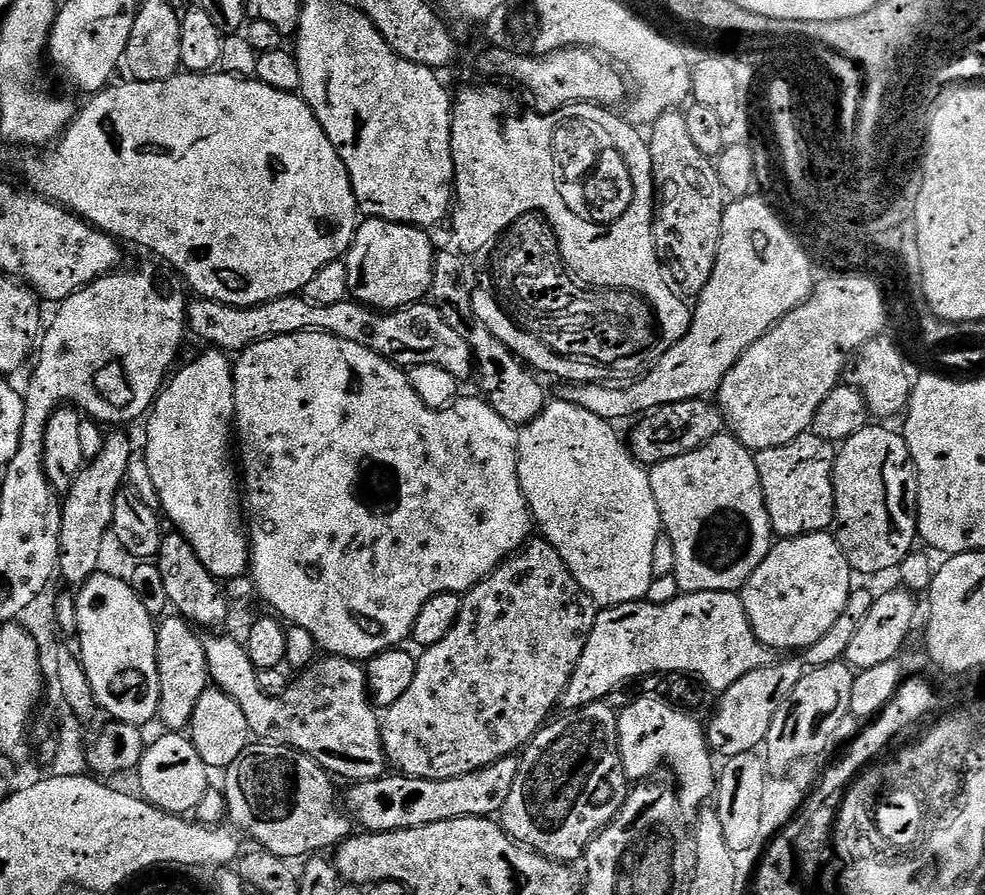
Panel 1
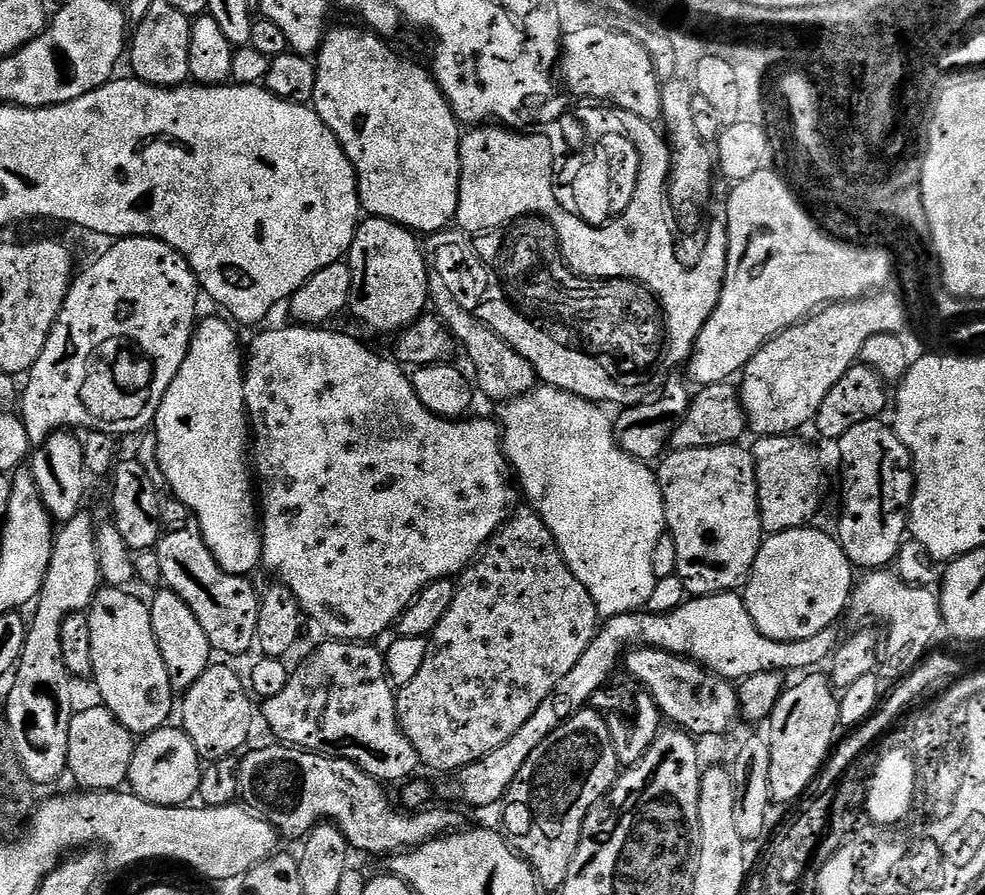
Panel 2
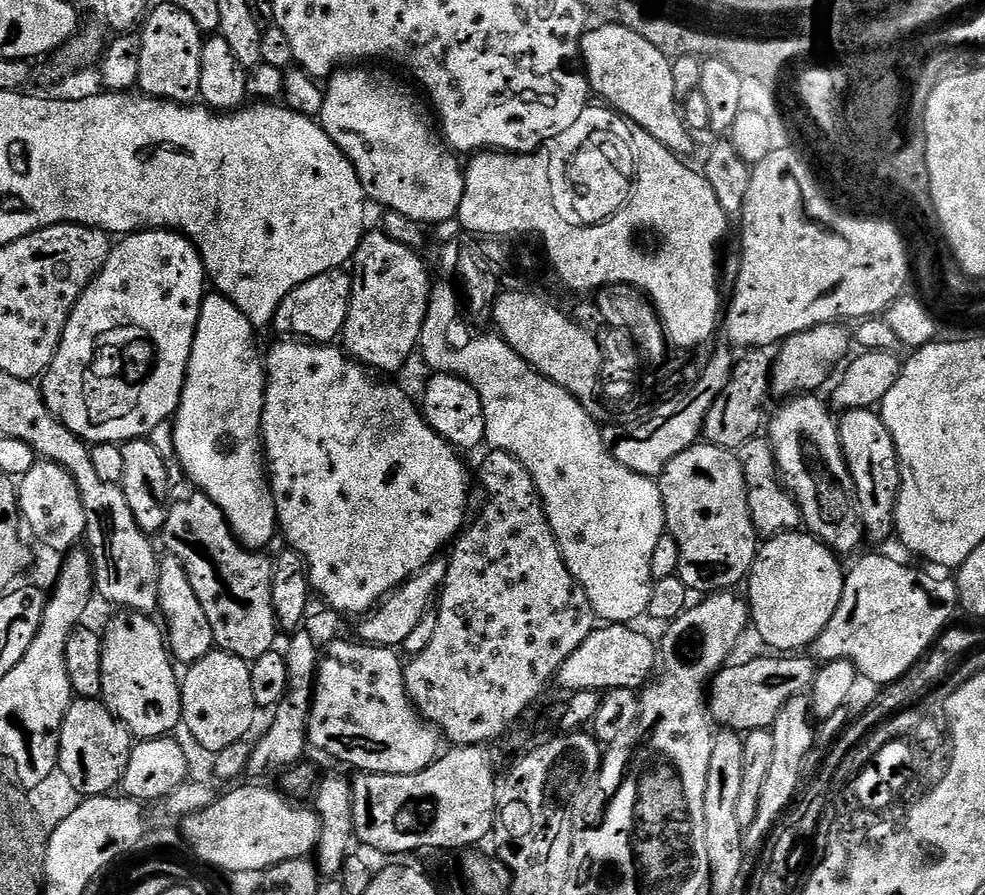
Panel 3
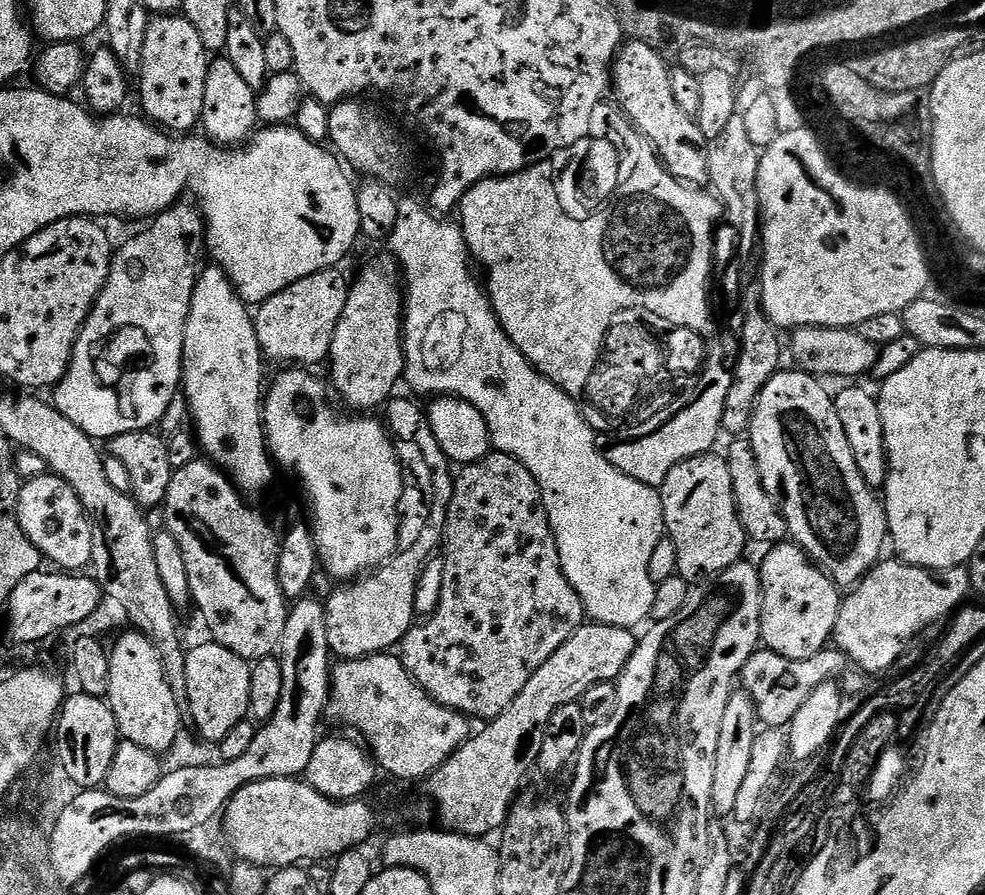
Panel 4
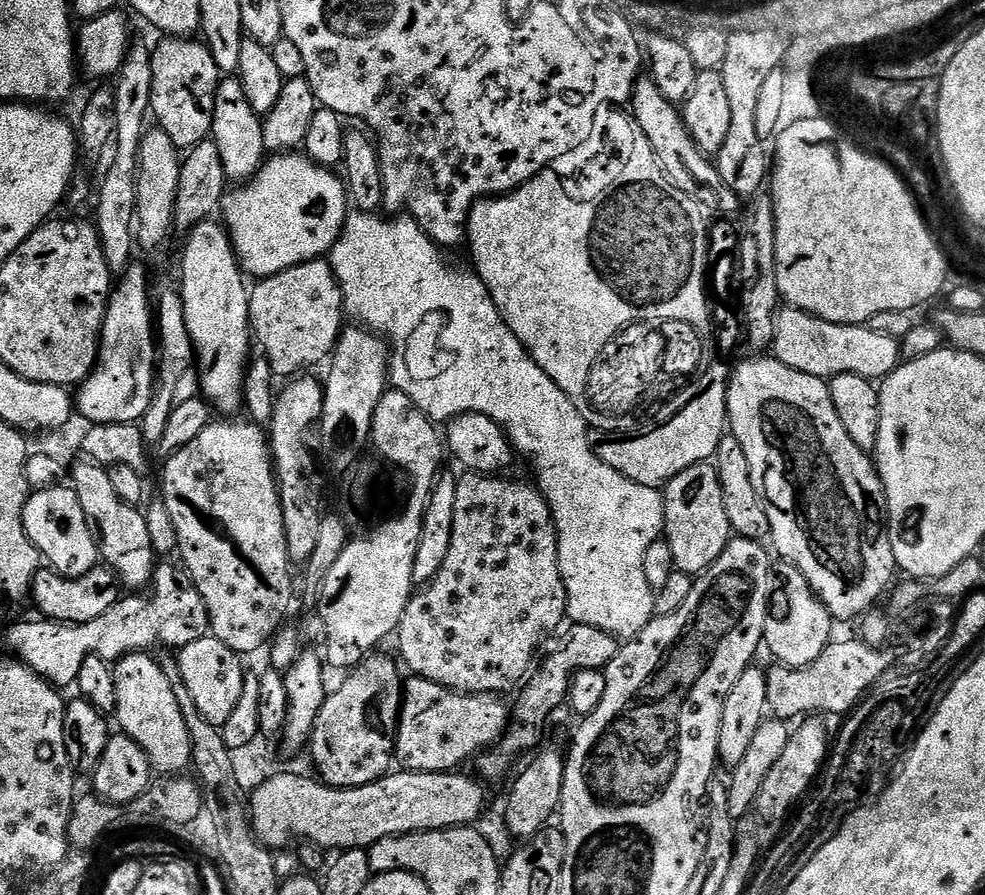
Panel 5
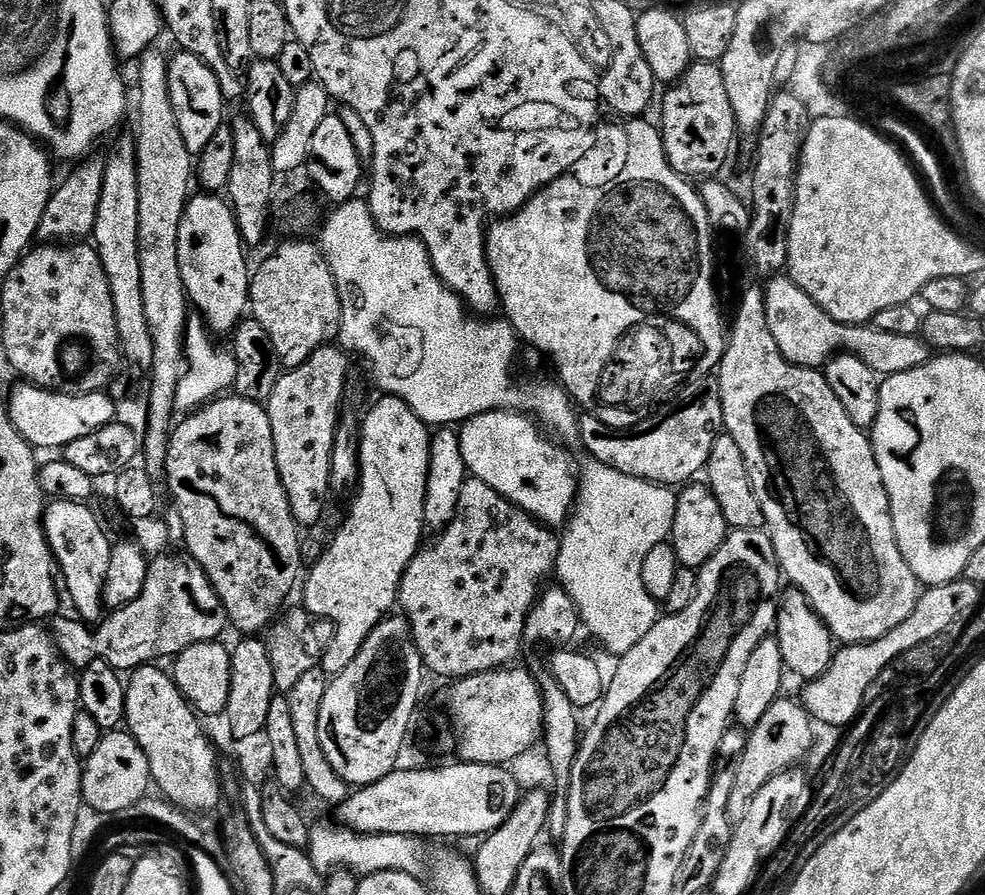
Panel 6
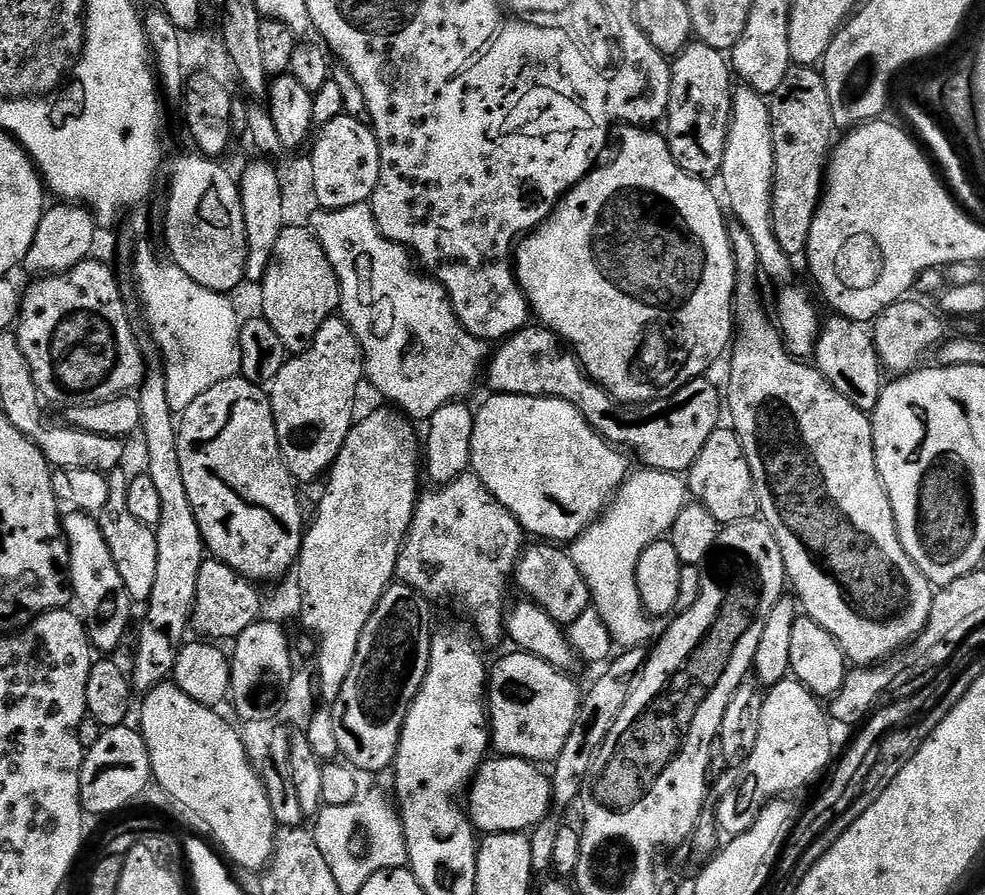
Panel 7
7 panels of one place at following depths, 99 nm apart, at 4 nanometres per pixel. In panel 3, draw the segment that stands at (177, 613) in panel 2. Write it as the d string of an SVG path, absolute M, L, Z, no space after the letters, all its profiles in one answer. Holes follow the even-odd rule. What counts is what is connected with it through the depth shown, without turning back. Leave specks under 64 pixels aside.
M165 555L159 561L157 602L159 615L164 615L162 624L166 629L168 651L177 665L193 664L202 659L207 652L213 651L214 641L210 621L206 619L206 610L202 610L202 602L198 602L198 594L194 594L194 586L190 586L190 578L186 578L186 570L182 562L178 562L178 558Z

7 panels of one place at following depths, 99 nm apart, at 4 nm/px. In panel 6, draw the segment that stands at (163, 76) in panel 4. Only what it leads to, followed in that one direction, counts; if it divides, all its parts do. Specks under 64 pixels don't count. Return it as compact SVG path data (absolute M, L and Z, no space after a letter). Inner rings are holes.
M177 51L168 62L168 90L170 106L174 108L174 118L178 120L178 130L182 130L182 142L186 142L186 150L199 154L206 150L210 138L225 127L224 107L226 101L222 94L222 86L214 70L194 54Z

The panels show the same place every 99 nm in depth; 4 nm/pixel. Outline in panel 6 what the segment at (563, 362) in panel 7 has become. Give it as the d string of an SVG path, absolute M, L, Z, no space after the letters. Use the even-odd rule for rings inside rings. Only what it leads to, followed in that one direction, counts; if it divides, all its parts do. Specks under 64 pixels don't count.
M705 375L702 382L694 382L694 386L682 390L682 394L674 398L674 402L658 410L649 420L633 423L630 426L633 428L611 428L607 423L611 424L607 419L596 414L584 414L579 417L578 440L579 443L584 443L584 448L588 451L587 455L591 459L602 462L627 476L649 480L651 484L687 485L699 477L696 476L699 472L701 475L707 469L710 450L714 450L714 442L725 431L720 381L715 375Z

